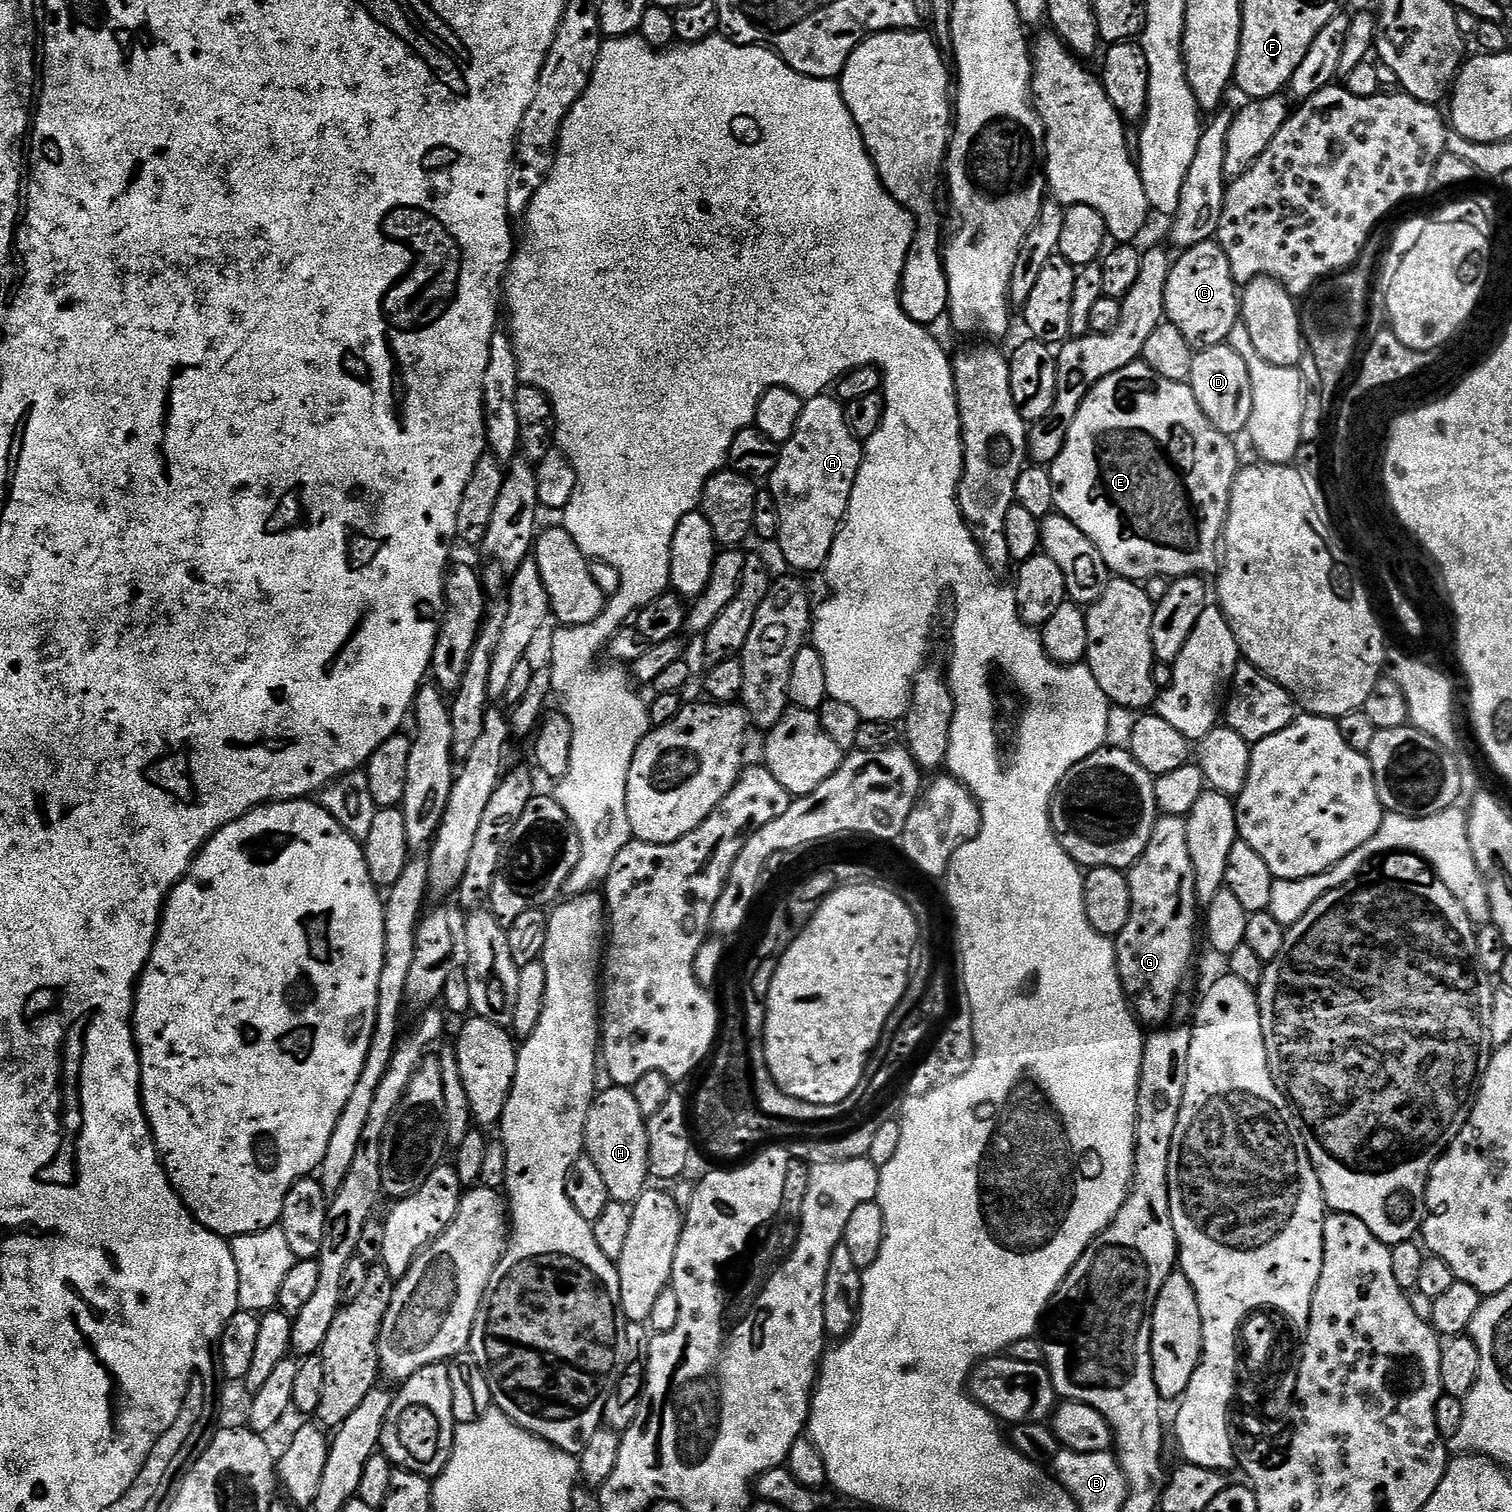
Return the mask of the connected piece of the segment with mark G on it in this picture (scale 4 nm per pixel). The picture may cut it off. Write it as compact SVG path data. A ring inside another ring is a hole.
M1161 815L1156 821L1156 829L1138 862L1127 873L1130 886L1132 909L1130 922L1115 937L1116 969L1128 996L1137 1020L1141 1025L1164 1026L1169 1023L1172 1011L1180 1000L1180 991L1192 976L1196 964L1196 928L1198 932L1198 901L1194 866L1190 862L1190 850L1186 842L1186 820L1182 816Z

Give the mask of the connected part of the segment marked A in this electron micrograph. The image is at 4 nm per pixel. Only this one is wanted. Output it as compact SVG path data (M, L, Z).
M835 395L807 397L798 426L787 442L779 445L777 465L766 480L767 491L778 506L780 552L797 573L821 571L827 565L864 460L862 441L850 430L844 410Z

